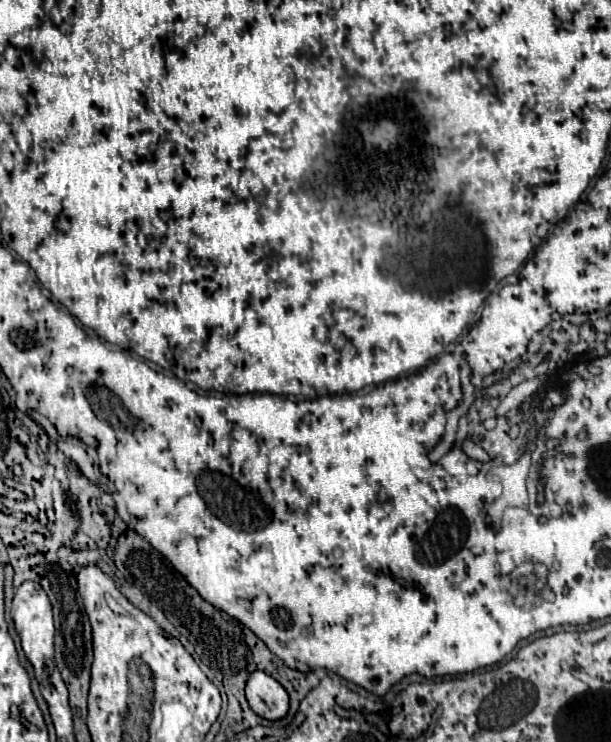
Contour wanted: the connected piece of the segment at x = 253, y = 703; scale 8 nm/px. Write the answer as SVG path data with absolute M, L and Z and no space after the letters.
M260 670L250 674L246 682L246 698L250 708L266 720L280 720L288 712L286 690L280 682Z

